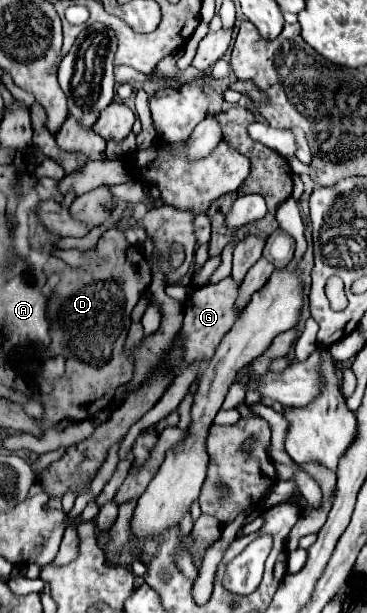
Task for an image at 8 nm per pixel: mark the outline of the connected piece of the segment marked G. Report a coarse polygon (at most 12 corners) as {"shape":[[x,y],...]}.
{"shape":[[239,283],[199,287],[185,301],[185,363],[211,359],[235,323]]}

